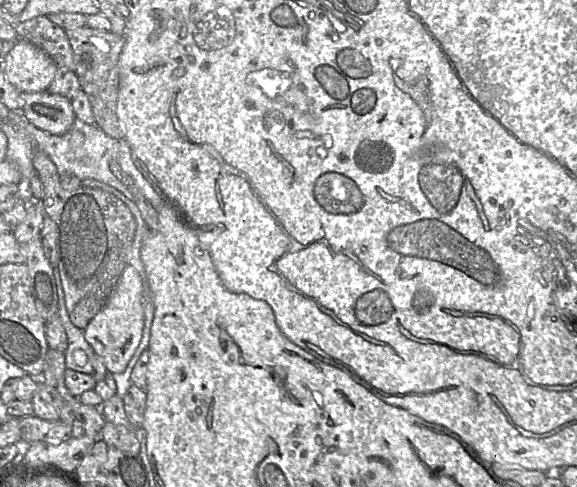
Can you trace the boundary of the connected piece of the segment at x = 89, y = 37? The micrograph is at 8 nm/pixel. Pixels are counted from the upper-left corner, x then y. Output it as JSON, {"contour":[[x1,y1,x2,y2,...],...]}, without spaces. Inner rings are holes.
{"contour":[[89,26,65,31,73,51,74,72,81,90,91,103,96,126,109,137,124,139,124,131,116,111,119,91,119,56,124,46,124,35,93,29]]}

